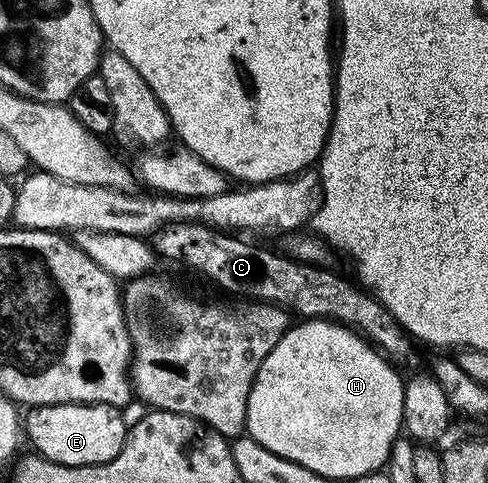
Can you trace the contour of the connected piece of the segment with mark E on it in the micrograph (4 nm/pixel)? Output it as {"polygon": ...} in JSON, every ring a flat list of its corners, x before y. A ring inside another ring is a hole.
{"polygon":[[54,403,48,407,33,407,25,415,25,435,31,438,36,452,44,459,60,463,66,467,84,467,108,463,121,453,123,444,127,442,129,430,128,420,123,420,124,412,117,407,110,407,104,403]]}

